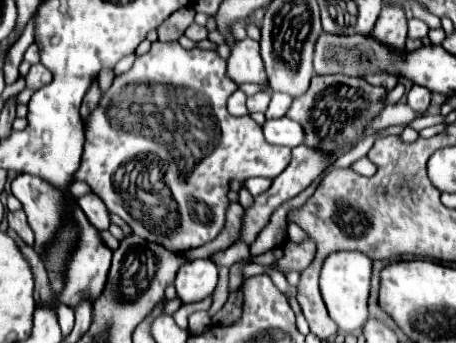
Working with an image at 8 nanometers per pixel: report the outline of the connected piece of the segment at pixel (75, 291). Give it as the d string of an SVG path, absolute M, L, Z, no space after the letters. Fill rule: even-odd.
M75 207L75 217L79 221L79 227L81 227L81 237L79 237L79 247L77 251L73 253L71 257L71 263L67 265L67 279L65 279L65 289L61 293L61 303L73 307L81 295L85 291L85 295L93 301L99 297L99 293L103 291L103 285L105 285L105 279L107 279L107 271L109 271L109 265L111 265L111 249L107 249L103 245L103 241L99 239L99 231L87 221L87 217L83 215L83 211L79 207Z

